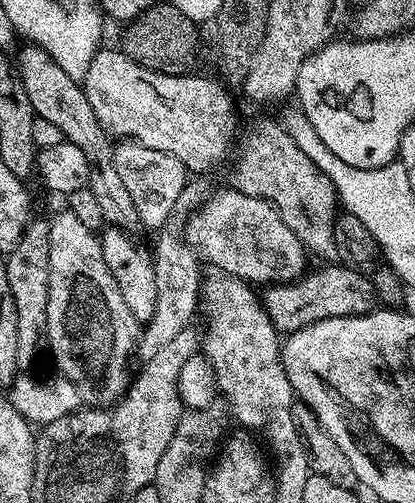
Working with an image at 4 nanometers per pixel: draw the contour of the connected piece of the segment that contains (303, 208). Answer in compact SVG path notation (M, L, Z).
M266 118L258 122L246 134L246 139L238 146L238 155L234 158L233 189L244 192L244 196L256 196L270 202L278 209L284 224L296 234L298 240L311 255L318 255L324 262L334 262L339 258L340 246L335 231L338 201L331 181L300 151L294 141L284 132L281 121Z

